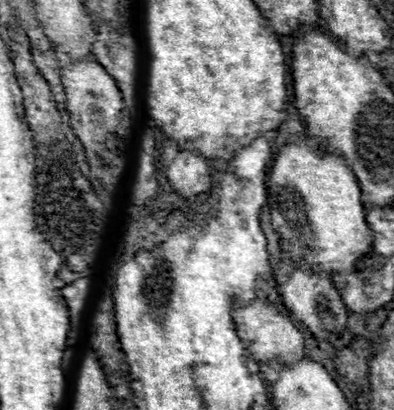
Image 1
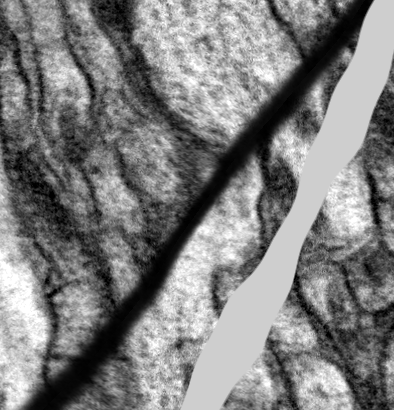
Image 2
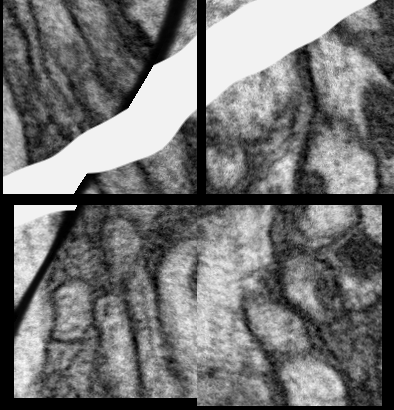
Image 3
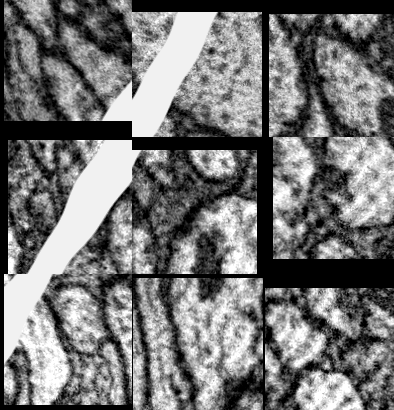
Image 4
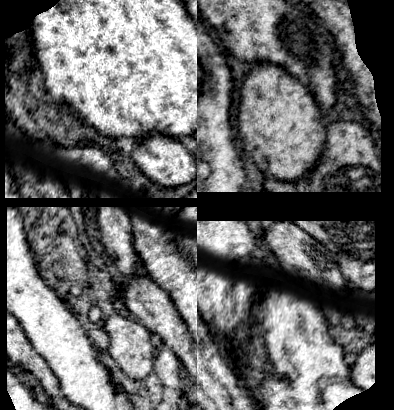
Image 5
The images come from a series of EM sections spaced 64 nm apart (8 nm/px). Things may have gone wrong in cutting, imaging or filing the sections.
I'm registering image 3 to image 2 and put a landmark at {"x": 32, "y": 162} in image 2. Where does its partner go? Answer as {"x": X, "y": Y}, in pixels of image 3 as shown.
{"x": 52, "y": 136}

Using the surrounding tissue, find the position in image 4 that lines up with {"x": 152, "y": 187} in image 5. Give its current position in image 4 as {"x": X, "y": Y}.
{"x": 186, "y": 160}

